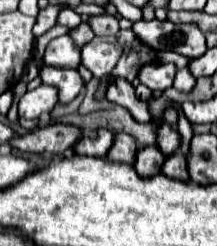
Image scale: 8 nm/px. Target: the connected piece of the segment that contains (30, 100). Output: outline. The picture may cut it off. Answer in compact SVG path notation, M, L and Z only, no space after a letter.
M37 86L35 90L27 90L19 100L19 116L21 118L37 118L43 112L53 110L57 104L57 90L53 86Z

